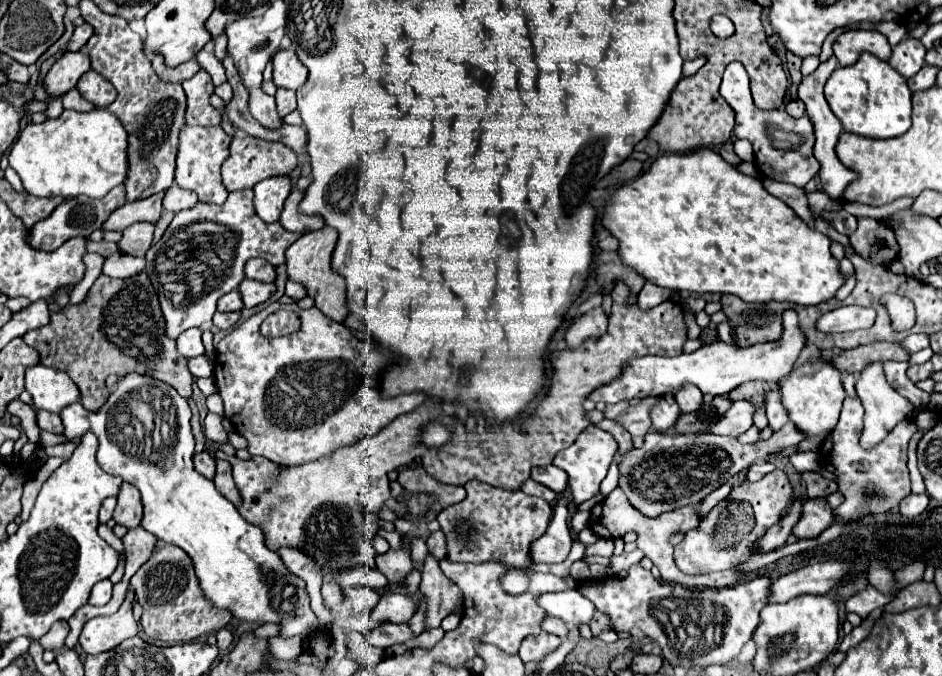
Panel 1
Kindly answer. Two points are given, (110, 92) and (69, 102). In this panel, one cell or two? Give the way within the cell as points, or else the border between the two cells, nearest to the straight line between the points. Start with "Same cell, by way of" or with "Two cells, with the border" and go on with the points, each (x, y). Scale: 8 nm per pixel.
Two cells, with the border (76, 88), (78, 89), (78, 91), (80, 91), (80, 95), (82, 95), (84, 99), (87, 99), (88, 101), (95, 103), (97, 105), (97, 108)

